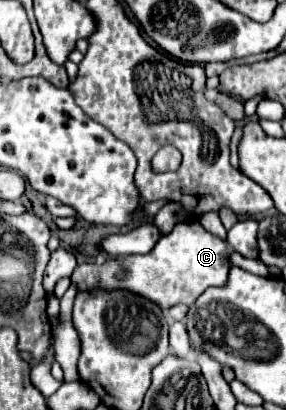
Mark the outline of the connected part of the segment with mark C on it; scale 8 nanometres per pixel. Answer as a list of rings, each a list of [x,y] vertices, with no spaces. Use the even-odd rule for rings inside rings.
[[[189,218],[187,222],[183,224],[177,224],[169,234],[165,234],[157,244],[155,248],[149,252],[149,254],[135,254],[135,256],[127,256],[125,262],[121,264],[119,258],[109,258],[103,266],[97,266],[97,264],[81,264],[75,268],[73,276],[71,276],[71,282],[75,282],[79,286],[79,290],[91,290],[91,288],[97,288],[97,286],[103,286],[107,290],[113,290],[113,288],[125,288],[125,290],[131,290],[139,296],[145,296],[149,300],[153,300],[155,304],[159,304],[161,308],[171,308],[175,304],[185,304],[185,306],[193,306],[193,302],[211,286],[225,286],[227,282],[227,274],[229,274],[229,256],[231,256],[231,250],[227,248],[227,242],[213,236],[211,232],[207,232],[199,220],[193,220]]]

